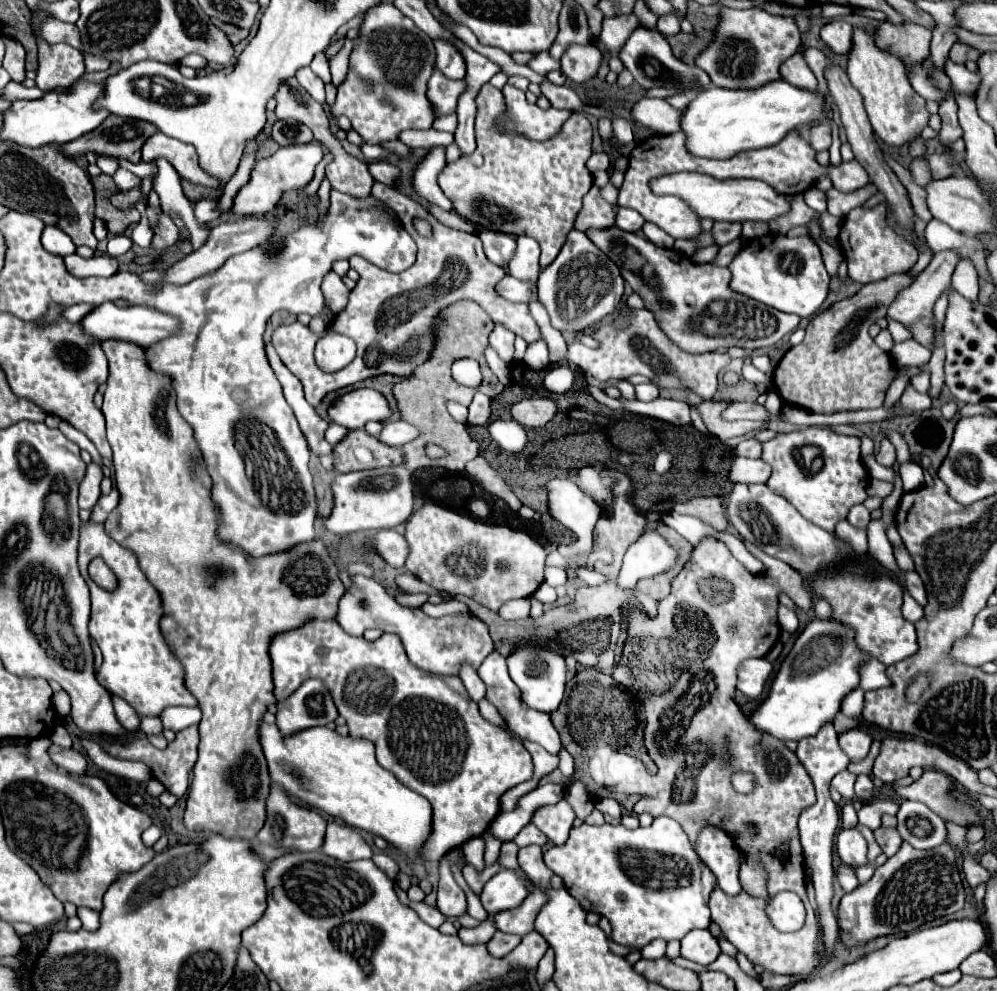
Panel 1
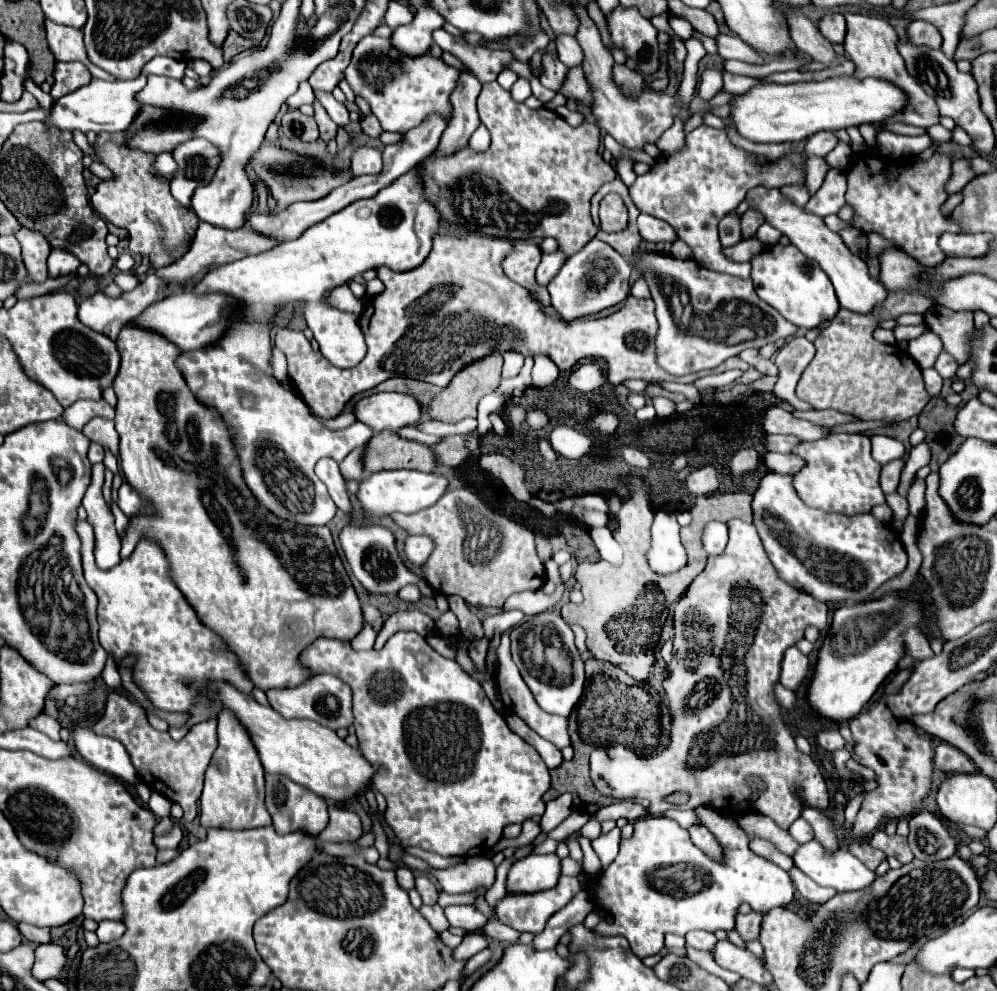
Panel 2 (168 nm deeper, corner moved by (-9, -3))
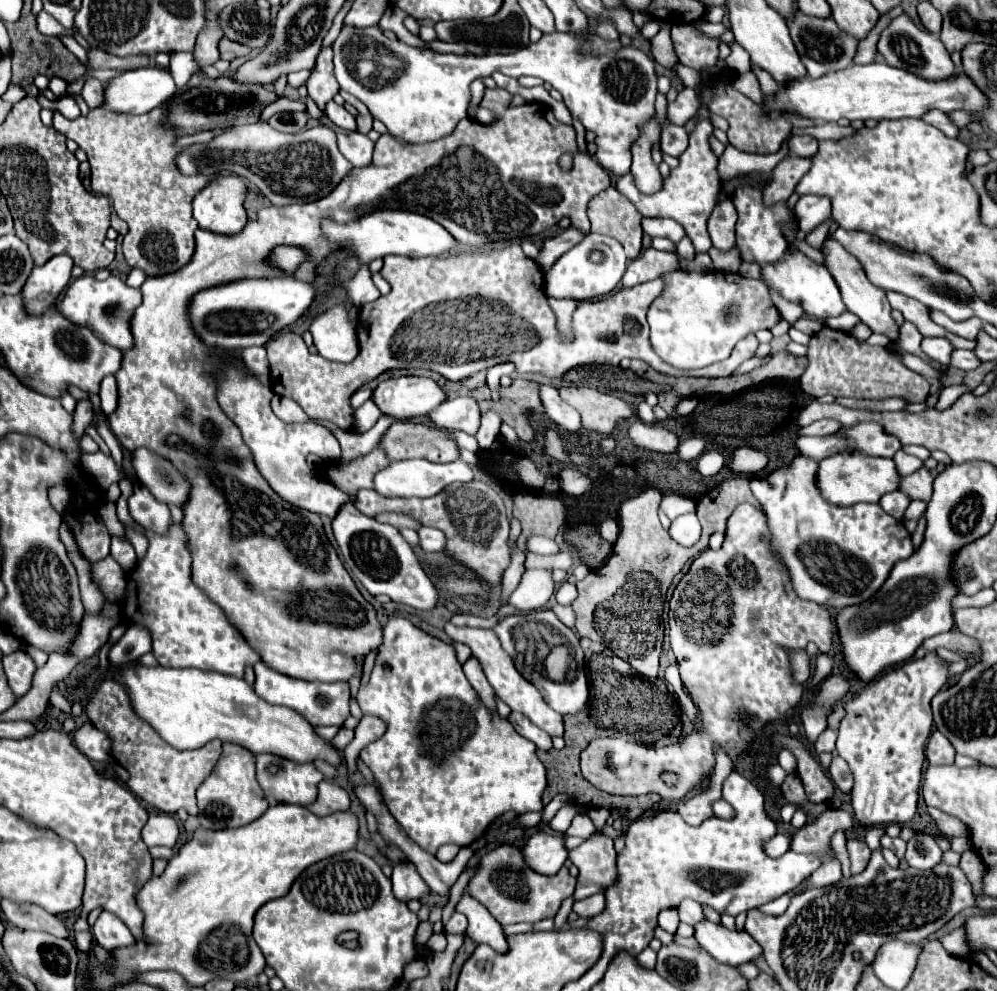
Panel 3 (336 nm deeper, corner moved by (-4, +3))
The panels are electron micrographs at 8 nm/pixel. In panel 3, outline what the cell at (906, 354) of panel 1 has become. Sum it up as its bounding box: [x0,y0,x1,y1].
[951,349,981,371]

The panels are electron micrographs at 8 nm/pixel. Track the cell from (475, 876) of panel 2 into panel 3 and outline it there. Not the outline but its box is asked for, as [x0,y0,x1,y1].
[455,893,509,953]

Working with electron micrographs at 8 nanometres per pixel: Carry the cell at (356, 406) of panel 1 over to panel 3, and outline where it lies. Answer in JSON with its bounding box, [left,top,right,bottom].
[373,375,447,419]

